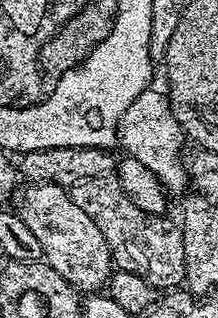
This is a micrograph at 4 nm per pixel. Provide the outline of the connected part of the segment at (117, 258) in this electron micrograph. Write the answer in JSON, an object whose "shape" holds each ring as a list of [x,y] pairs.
{"shape":[[[116,173],[87,176],[87,180],[79,180],[79,184],[68,187],[68,192],[71,200],[75,200],[75,205],[83,208],[83,212],[87,212],[87,216],[91,216],[95,224],[99,224],[99,232],[103,232],[103,240],[107,240],[116,269],[135,272],[135,276],[143,276],[143,280],[147,280],[155,288],[177,288],[184,283],[185,261],[180,225],[174,219],[172,222],[169,216],[148,214],[143,208],[139,208],[139,204],[135,204],[135,200],[131,200],[129,193],[123,188]]]}

